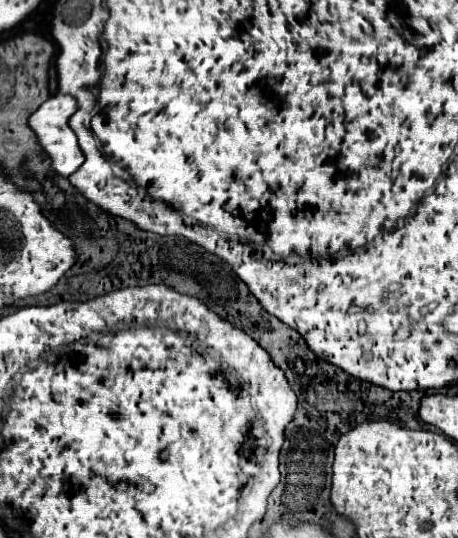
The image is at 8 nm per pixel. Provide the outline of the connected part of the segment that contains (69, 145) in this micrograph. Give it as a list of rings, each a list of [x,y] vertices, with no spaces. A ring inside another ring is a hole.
[[[57,93],[49,101],[45,101],[45,105],[41,105],[41,109],[37,109],[29,117],[29,127],[37,133],[39,143],[43,145],[45,153],[51,157],[55,171],[65,175],[65,177],[73,175],[83,165],[83,161],[85,161],[85,155],[83,155],[83,151],[81,151],[81,147],[77,143],[77,137],[75,137],[73,129],[69,127],[69,119],[71,119],[71,115],[75,111],[77,111],[77,101],[71,95]]]

